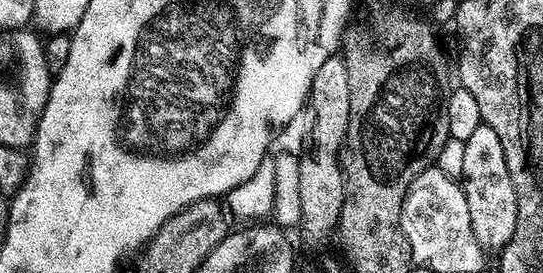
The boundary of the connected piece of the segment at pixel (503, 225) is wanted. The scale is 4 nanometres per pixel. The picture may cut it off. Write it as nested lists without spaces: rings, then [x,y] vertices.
[[[481,122],[475,133],[467,137],[463,149],[463,173],[459,182],[467,197],[471,229],[475,229],[479,245],[490,252],[500,252],[501,248],[506,247],[511,241],[511,233],[515,233],[517,198],[511,173],[507,169],[507,157],[503,157],[503,145],[495,129],[491,129],[486,123]]]

